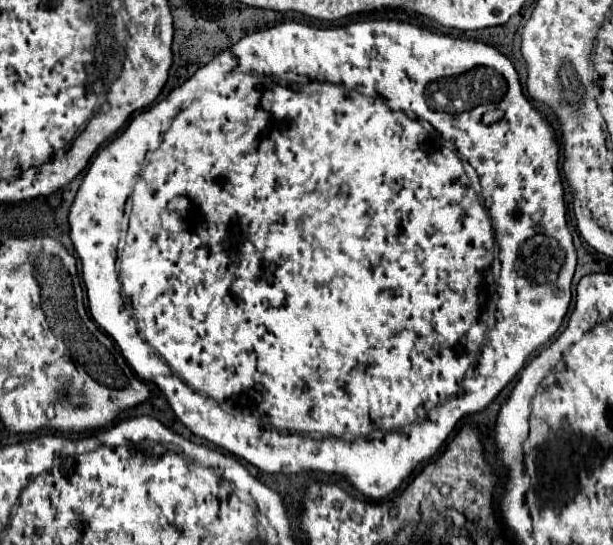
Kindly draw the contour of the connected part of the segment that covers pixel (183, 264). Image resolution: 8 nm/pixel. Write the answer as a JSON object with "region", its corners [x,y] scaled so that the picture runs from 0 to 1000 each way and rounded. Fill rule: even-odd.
{"region":[[[465,37],[465,39],[462,39],[462,40],[458,40],[458,42],[455,42],[455,44],[452,44],[452,46],[450,46],[450,48],[445,48],[445,50],[442,50],[442,51],[439,51],[439,55],[426,55],[426,59],[416,59],[416,62],[409,62],[409,66],[400,66],[400,70],[396,70],[396,73],[390,73],[390,81],[383,81],[383,84],[378,84],[378,86],[377,86],[377,88],[374,88],[374,90],[370,90],[370,92],[365,92],[365,94],[364,94],[364,95],[362,95],[362,97],[361,97],[361,99],[357,99],[357,101],[356,101],[356,103],[352,103],[352,105],[351,105],[351,106],[349,106],[349,108],[347,108],[347,110],[346,110],[346,112],[344,112],[344,114],[341,114],[341,117],[338,117],[338,121],[331,121],[331,125],[328,125],[328,128],[321,128],[321,132],[318,132],[318,136],[315,136],[315,139],[312,139],[312,143],[308,143],[308,147],[305,147],[305,150],[302,150],[302,154],[295,154],[295,158],[292,158],[292,160],[289,160],[289,161],[285,161],[285,163],[282,163],[282,165],[281,165],[281,167],[279,167],[279,171],[277,171],[277,172],[276,172],[276,174],[274,174],[274,178],[272,178],[272,180],[269,180],[269,182],[268,182],[268,183],[264,183],[264,185],[263,185],[263,187],[259,187],[259,189],[254,189],[254,191],[250,191],[250,194],[246,194],[246,198],[240,198],[240,202],[233,202],[233,206],[227,206],[227,209],[223,209],[223,213],[217,213],[217,220],[214,220],[214,224],[210,224],[210,231],[207,231],[207,235],[204,235],[204,239],[201,239],[201,242],[197,242],[197,246],[194,246],[194,250],[189,250],[189,248],[188,248],[188,250],[184,250],[184,251],[183,251],[183,255],[181,255],[181,253],[179,253],[179,257],[176,257],[176,259],[173,259],[173,261],[170,261],[170,262],[168,262],[168,275],[165,275],[165,279],[162,279],[162,283],[158,283],[158,286],[155,286],[155,294],[152,294],[152,297],[148,297],[148,305],[145,305],[145,312],[144,312],[144,310],[140,310],[140,314],[142,314],[142,319],[139,319],[139,327],[135,327],[135,338],[132,338],[132,345],[129,345],[129,352],[126,352],[126,360],[122,360],[122,367],[119,367],[119,374],[116,374],[116,385],[113,385],[113,437],[116,437],[116,444],[119,444],[119,455],[122,455],[122,466],[126,466],[126,473],[129,473],[129,477],[132,477],[132,503],[135,503],[135,517],[139,517],[139,528],[142,528],[142,547],[145,547],[145,569],[148,569],[148,580],[152,580],[152,587],[155,587],[155,591],[158,591],[158,594],[162,594],[162,598],[165,598],[165,602],[168,602],[168,606],[171,606],[171,609],[175,609],[175,613],[178,613],[178,617],[181,617],[181,620],[184,620],[184,624],[188,624],[188,628],[191,628],[191,635],[194,635],[194,639],[197,639],[197,650],[201,650],[201,653],[204,653],[204,661],[207,661],[207,664],[210,664],[210,668],[214,668],[214,675],[217,675],[217,679],[220,679],[220,683],[223,683],[223,690],[227,690],[227,694],[230,694],[230,697],[237,697],[237,701],[246,701],[246,705],[253,705],[253,708],[256,708],[256,712],[259,712],[259,716],[263,716],[263,719],[266,719],[266,723],[269,723],[269,730],[272,730],[272,738],[276,738],[276,745],[279,745],[279,749],[282,749],[282,756],[285,756],[285,763],[289,763],[289,767],[292,767],[292,771],[295,771],[295,774],[299,774],[299,778],[302,778],[302,782],[305,782],[305,785],[308,785],[308,789],[312,789],[312,793],[315,793],[315,796],[318,796],[318,800],[321,800],[321,804],[334,804],[334,807],[338,807],[338,811],[344,811],[344,815],[351,815],[351,818],[354,818],[354,822],[361,822],[361,826],[367,826],[367,829],[374,829],[374,833],[380,833],[380,837],[387,837],[387,840],[396,840],[396,844],[403,844],[403,848],[406,848],[406,851],[413,851],[413,855],[419,855],[419,859],[423,859],[423,862],[426,862],[426,866],[436,866],[436,870],[455,870],[455,866],[458,866],[458,870],[485,870],[485,866],[530,866],[530,870],[556,870],[556,873],[560,873],[560,877],[563,877],[563,881],[566,881],[566,884],[569,884],[569,888],[573,888],[573,892],[576,892],[576,895],[579,895],[579,899],[586,899],[586,903],[589,903],[589,906],[592,906],[592,910],[599,910],[599,914],[605,914],[605,917],[622,917],[622,914],[631,914],[631,910],[635,910],[635,906],[641,906],[641,903],[644,903],[644,899],[648,899],[648,895],[651,895],[651,892],[654,892],[654,888],[657,888],[657,884],[661,884],[661,881],[664,881],[664,873],[667,873],[667,870],[670,870],[670,862],[677,862],[677,859],[680,859],[680,855],[684,855],[684,851],[687,851],[687,848],[690,848],[690,844],[700,844],[700,840],[703,840],[703,837],[710,837],[710,829],[713,829],[713,826],[716,826],[716,822],[719,822],[719,818],[723,818],[723,811],[726,811],[726,807],[729,807],[729,804],[732,804],[732,796],[736,796],[736,793],[739,793],[739,785],[742,785],[742,782],[746,782],[746,774],[749,774],[749,771],[752,771],[752,767],[755,767],[755,763],[765,763],[765,760],[775,760],[775,756],[785,756],[785,752],[788,752],[788,749],[794,749],[794,745],[798,745],[798,741],[801,741],[801,738],[804,738],[804,734],[808,734],[808,730],[811,730],[811,723],[814,723],[814,719],[817,719],[817,716],[821,716],[821,712],[824,712],[824,708],[827,708],[827,705],[830,705],[830,701],[834,701],[834,697],[837,697],[837,694],[840,694],[840,690],[843,690],[843,686],[847,686],[847,679],[850,679],[850,675],[853,675],[853,672],[856,672],[856,664],[860,664],[860,657],[863,657],[863,653],[866,653],[866,650],[869,650],[869,646],[873,646],[873,642],[876,642],[876,639],[879,639],[879,635],[886,635],[886,631],[889,631],[889,628],[892,628],[892,624],[896,624],[896,620],[899,620],[899,617],[902,617],[902,613],[905,613],[905,609],[909,609],[909,606],[912,606],[912,598],[915,598],[915,591],[918,591],[918,580],[922,580],[922,576],[925,576],[925,569],[928,569],[928,558],[931,558],[931,510],[935,510],[935,499],[938,499],[938,481],[941,481],[941,466],[938,466],[938,455],[935,455],[935,437],[931,437],[931,426],[928,426],[928,418],[925,418],[925,400],[922,400],[922,367],[918,367],[918,338],[915,338],[915,323],[912,323],[912,301],[909,301],[909,297],[912,297],[912,261],[909,261],[909,250],[905,250],[905,239],[902,239],[902,231],[899,231],[899,228],[896,228],[896,224],[892,224],[892,217],[889,217],[889,213],[886,213],[886,209],[883,209],[883,206],[876,206],[876,202],[873,202],[873,194],[869,194],[869,191],[866,191],[866,187],[863,187],[863,183],[860,183],[860,180],[856,180],[856,176],[853,176],[853,169],[850,169],[850,154],[847,154],[847,139],[843,139],[843,132],[840,132],[840,125],[837,125],[837,117],[834,117],[834,114],[830,114],[830,110],[827,110],[827,106],[824,106],[824,103],[821,103],[821,99],[814,99],[814,95],[811,95],[811,92],[808,92],[808,88],[801,88],[801,84],[794,84],[794,81],[788,81],[788,77],[772,77],[772,73],[746,73],[746,70],[736,70],[736,66],[719,66],[719,62],[706,62],[706,59],[700,59],[700,55],[693,55],[693,51],[684,51],[684,48],[677,48],[677,44],[667,44],[667,40],[651,40],[651,37],[599,37],[599,40],[579,40],[579,44],[569,44],[569,48],[555,48],[555,50],[542,50],[542,51],[517,51],[517,50],[512,50],[512,51],[511,51],[511,50],[507,50],[507,48],[502,48],[502,46],[498,46],[498,44],[494,44],[494,42],[488,42],[488,40],[481,40],[481,39],[478,39],[478,37]],[[697,224],[703,224],[703,228],[706,228],[706,231],[710,231],[710,235],[713,235],[713,239],[716,239],[716,242],[719,242],[719,250],[723,250],[723,253],[726,253],[726,257],[736,257],[736,261],[739,261],[739,264],[742,264],[742,268],[746,268],[746,275],[749,275],[749,283],[752,283],[752,290],[755,290],[755,294],[759,294],[759,297],[765,297],[765,301],[768,301],[768,305],[772,305],[772,308],[775,308],[775,316],[778,316],[778,319],[781,319],[781,330],[785,330],[785,356],[788,356],[788,367],[791,367],[791,378],[794,378],[794,382],[798,382],[798,393],[801,393],[801,400],[798,400],[798,396],[794,396],[794,393],[791,393],[791,389],[794,389],[794,385],[791,385],[791,378],[788,378],[788,371],[785,371],[785,367],[781,367],[781,356],[778,356],[778,352],[775,352],[775,349],[772,349],[772,345],[768,345],[768,338],[765,338],[765,327],[762,327],[762,316],[759,316],[759,308],[755,308],[755,297],[752,297],[752,294],[749,294],[749,286],[742,286],[742,275],[736,275],[736,272],[732,272],[732,268],[729,268],[729,261],[726,261],[726,257],[723,257],[723,253],[719,253],[719,250],[716,250],[716,242],[710,242],[710,235],[706,235],[706,272],[703,272],[703,239],[700,239],[700,231],[703,231],[703,228],[697,228]],[[648,400],[651,400],[651,404],[654,404],[654,411],[657,411],[657,418],[661,418],[661,429],[657,429],[657,426],[651,426],[651,407],[648,407]],[[199,440],[202,440],[202,442],[204,442],[204,451],[202,451],[202,455],[201,455],[201,462],[199,462],[199,466],[197,466],[197,472],[196,472],[196,479],[194,479],[194,483],[192,483],[192,484],[191,484],[191,492],[188,492],[188,473],[191,473],[191,466],[188,466],[188,462],[191,462],[191,444],[196,444],[196,442],[199,442]],[[808,440],[811,440],[811,448],[814,448],[814,455],[817,455],[817,459],[814,459],[814,477],[817,477],[817,506],[814,506],[814,514],[811,514],[811,536],[814,536],[814,554],[811,554],[811,594],[808,594],[808,602],[804,602],[804,606],[801,606],[801,609],[798,609],[798,613],[794,613],[794,594],[791,594],[791,554],[794,554],[794,547],[791,547],[791,543],[788,543],[788,539],[785,539],[785,536],[788,536],[788,525],[791,525],[791,514],[794,514],[794,506],[798,506],[798,503],[801,503],[801,484],[804,484],[804,466],[808,466]],[[781,642],[783,642],[783,644],[785,644],[785,646],[783,646],[783,651],[781,651],[781,657],[780,657],[780,661],[778,661],[778,664],[777,664],[777,668],[775,668],[775,683],[772,683],[772,688],[770,688],[770,690],[765,690],[765,692],[757,692],[757,695],[755,695],[755,690],[759,690],[759,683],[762,683],[762,675],[765,675],[765,672],[768,672],[768,664],[772,664],[772,661],[775,661],[775,657],[778,657],[778,650],[781,650]],[[612,789],[625,789],[625,793],[631,793],[631,796],[628,796],[628,800],[625,800],[625,804],[622,804],[622,806],[612,806],[612,804],[602,804],[602,796],[605,796],[605,793],[612,793]]]}

